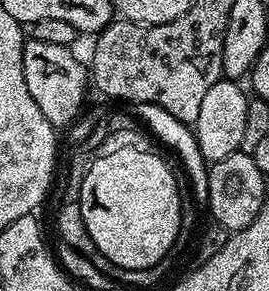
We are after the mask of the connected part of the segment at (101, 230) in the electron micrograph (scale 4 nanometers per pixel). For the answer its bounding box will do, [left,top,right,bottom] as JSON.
[79,147,184,269]

